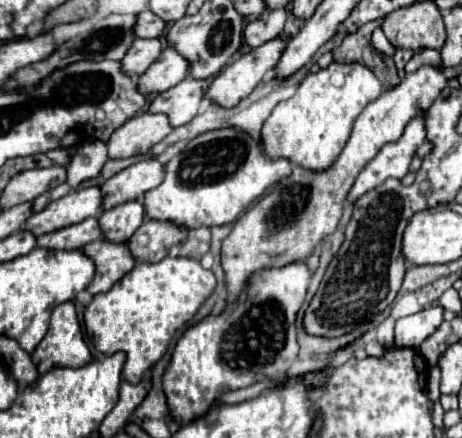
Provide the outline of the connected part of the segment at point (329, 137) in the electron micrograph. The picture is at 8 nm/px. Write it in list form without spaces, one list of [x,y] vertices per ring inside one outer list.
[[[331,63],[327,69],[309,73],[295,95],[277,103],[261,129],[263,153],[273,159],[285,157],[305,169],[325,171],[345,147],[355,119],[381,95],[381,81],[365,65]]]

